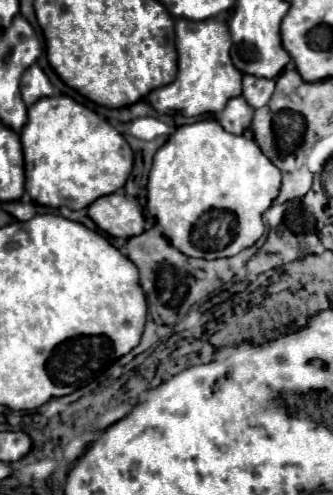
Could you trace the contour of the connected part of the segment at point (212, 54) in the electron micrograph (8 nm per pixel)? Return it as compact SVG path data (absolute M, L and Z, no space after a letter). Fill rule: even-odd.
M214 18L194 22L194 20L176 20L176 50L178 50L178 76L172 84L152 90L148 94L150 106L158 114L180 112L182 116L200 116L200 114L218 114L224 110L224 104L240 96L242 92L242 74L234 68L230 60L228 26Z

